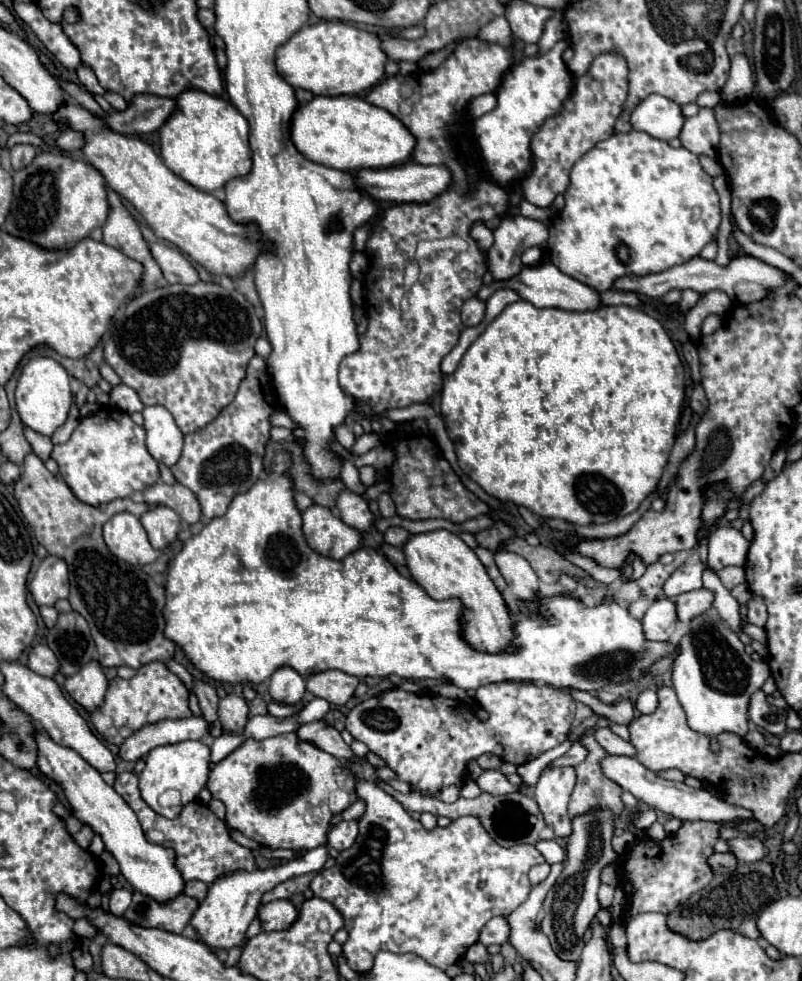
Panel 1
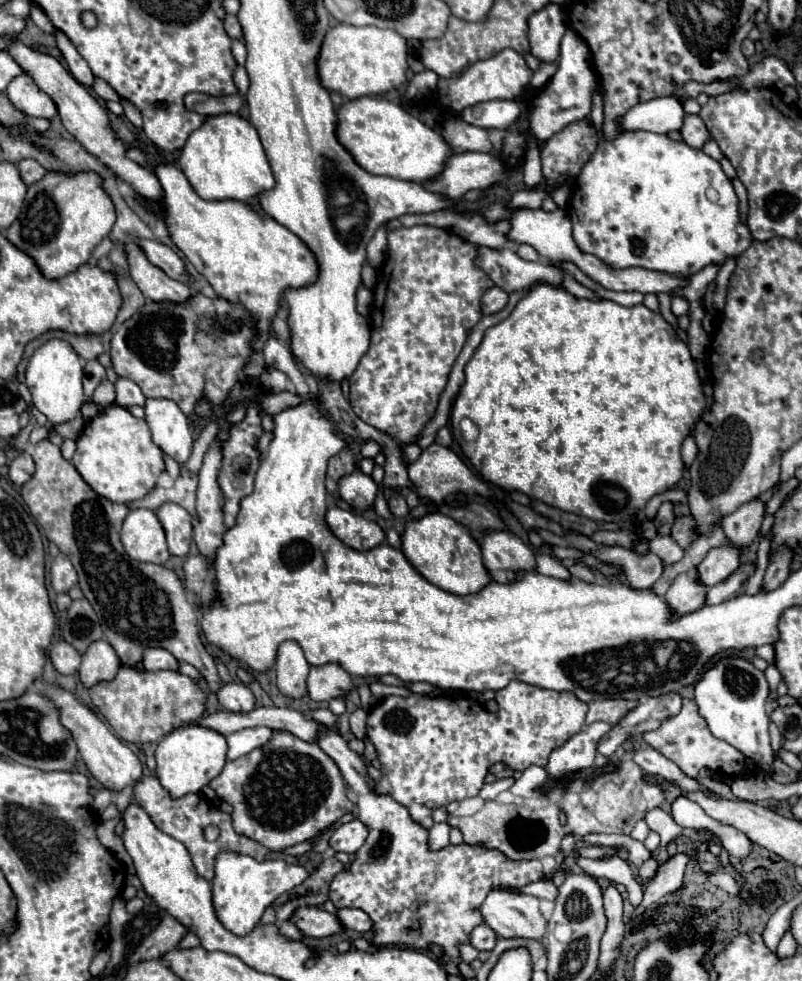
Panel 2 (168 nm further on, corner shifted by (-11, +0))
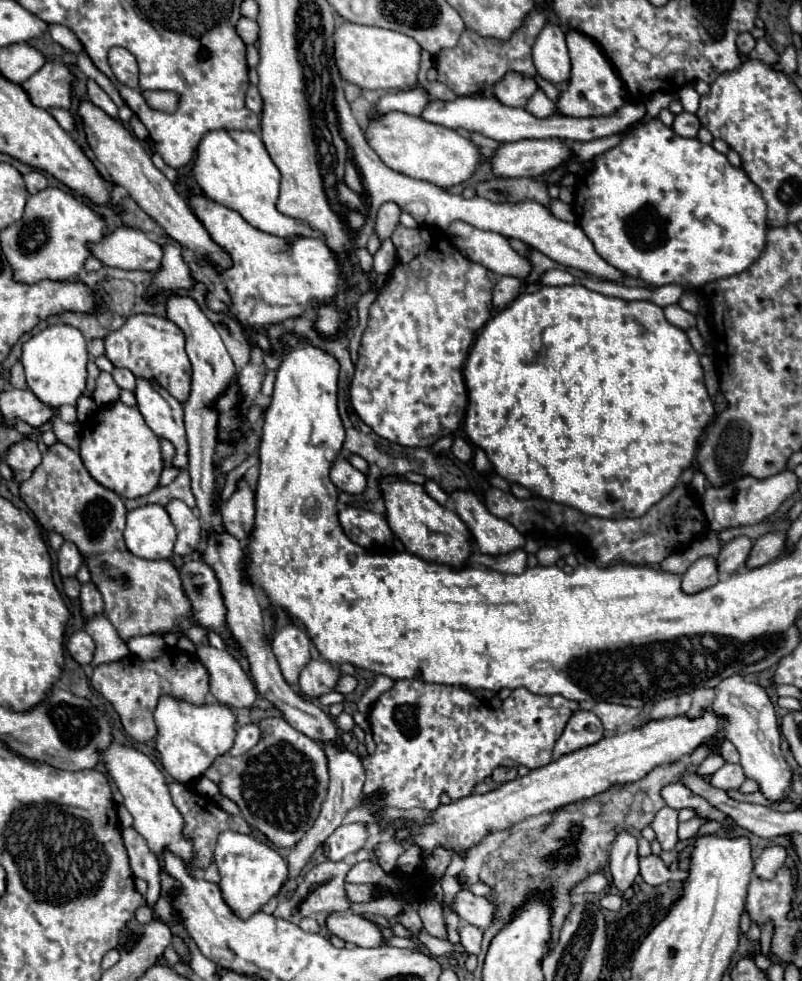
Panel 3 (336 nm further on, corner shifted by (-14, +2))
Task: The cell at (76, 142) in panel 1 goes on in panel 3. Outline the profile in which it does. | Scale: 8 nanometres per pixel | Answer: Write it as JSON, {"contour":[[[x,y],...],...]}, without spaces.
{"contour":[[[249,85],[249,89],[247,89],[247,95],[245,95],[245,107],[247,109],[251,109],[253,113],[261,113],[261,95],[259,95],[259,91],[257,91],[257,87],[255,85]]]}

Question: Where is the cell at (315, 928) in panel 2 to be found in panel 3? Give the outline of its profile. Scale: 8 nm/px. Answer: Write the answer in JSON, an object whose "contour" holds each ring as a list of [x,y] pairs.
{"contour":[[[351,911],[331,913],[325,925],[327,925],[329,935],[337,935],[343,941],[351,941],[359,947],[381,947],[383,945],[383,935],[379,933],[379,929],[371,921]]]}

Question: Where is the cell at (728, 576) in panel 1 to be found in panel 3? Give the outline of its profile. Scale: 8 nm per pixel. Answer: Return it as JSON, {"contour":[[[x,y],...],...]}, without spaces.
{"contour":[[[737,537],[729,543],[725,543],[717,555],[717,571],[721,575],[731,575],[731,573],[735,573],[735,569],[743,567],[749,557],[751,545],[753,545],[753,541],[747,537]]]}

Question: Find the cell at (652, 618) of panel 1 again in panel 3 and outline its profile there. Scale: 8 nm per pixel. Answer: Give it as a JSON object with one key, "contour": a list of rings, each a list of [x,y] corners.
{"contour":[[[701,557],[681,575],[681,589],[685,593],[699,593],[699,589],[709,589],[715,581],[719,581],[715,559]]]}

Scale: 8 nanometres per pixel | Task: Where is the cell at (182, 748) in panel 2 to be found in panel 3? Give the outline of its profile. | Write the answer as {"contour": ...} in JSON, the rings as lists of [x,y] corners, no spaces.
{"contour":[[[161,697],[155,709],[155,723],[161,765],[175,781],[183,785],[199,779],[217,757],[231,749],[235,739],[235,715],[221,703],[191,705],[173,697]]]}

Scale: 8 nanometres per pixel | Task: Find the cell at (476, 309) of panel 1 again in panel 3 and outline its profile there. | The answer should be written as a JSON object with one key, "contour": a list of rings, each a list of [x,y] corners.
{"contour":[[[501,277],[493,289],[493,305],[503,309],[515,301],[515,297],[523,291],[523,281],[515,277]]]}

